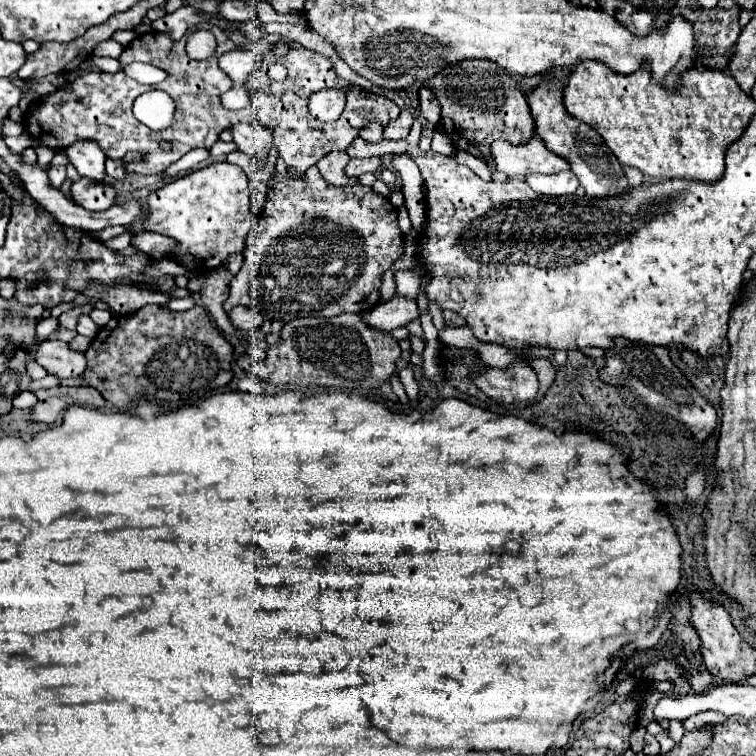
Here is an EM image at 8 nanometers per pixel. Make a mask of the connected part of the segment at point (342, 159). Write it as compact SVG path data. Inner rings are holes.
M329 152L327 156L323 156L323 160L319 160L315 166L317 170L321 172L321 176L325 176L325 180L329 184L335 184L335 186L343 186L346 184L355 184L358 179L347 178L345 176L345 164L349 162L349 156L345 152Z

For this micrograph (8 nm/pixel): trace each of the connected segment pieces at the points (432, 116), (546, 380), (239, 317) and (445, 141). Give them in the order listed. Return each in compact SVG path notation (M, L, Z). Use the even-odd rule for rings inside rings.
M425 86L419 88L419 114L431 124L437 124L441 118L441 106L437 98L431 94L431 90Z
M531 358L529 360L529 366L535 370L537 374L537 380L539 380L539 390L545 392L551 382L555 380L555 366L551 364L551 360L547 358Z
M237 306L237 308L233 308L233 310L229 312L229 320L231 320L233 328L237 328L237 330L241 330L241 332L255 330L255 328L259 328L261 322L263 322L263 320L261 320L259 316L255 316L249 308L241 308L241 306Z
M435 132L431 148L433 148L435 152L439 152L439 154L445 154L445 156L453 154L453 144L451 144L451 140L449 140L445 134L441 134L441 132Z

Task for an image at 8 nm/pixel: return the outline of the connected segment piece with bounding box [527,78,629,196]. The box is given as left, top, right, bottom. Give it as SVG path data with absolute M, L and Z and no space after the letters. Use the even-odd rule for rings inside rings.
M557 78L541 82L533 90L527 92L527 102L531 108L531 114L537 124L537 136L545 142L545 146L569 160L571 170L577 174L581 186L589 196L609 196L609 194L619 194L627 192L629 184L625 180L625 174L621 170L621 164L613 156L613 152L607 148L603 138L585 122L573 118L565 106L563 106L563 90L553 86L553 84L563 84Z

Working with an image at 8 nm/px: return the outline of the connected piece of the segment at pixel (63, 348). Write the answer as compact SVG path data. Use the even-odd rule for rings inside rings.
M45 340L35 354L35 362L57 378L80 376L87 366L84 353L71 350L61 340Z

